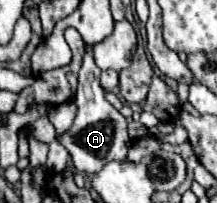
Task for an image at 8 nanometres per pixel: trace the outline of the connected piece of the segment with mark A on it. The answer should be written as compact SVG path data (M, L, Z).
M86 46L86 54L84 54L84 64L82 70L78 74L78 92L74 96L74 102L78 104L78 114L74 118L74 124L68 132L62 134L62 138L58 138L64 148L68 150L68 154L72 156L72 164L78 172L86 172L86 174L96 174L104 164L108 164L110 160L124 160L126 152L128 152L128 122L126 118L106 100L104 96L104 88L98 82L100 70L92 60L92 48Z

